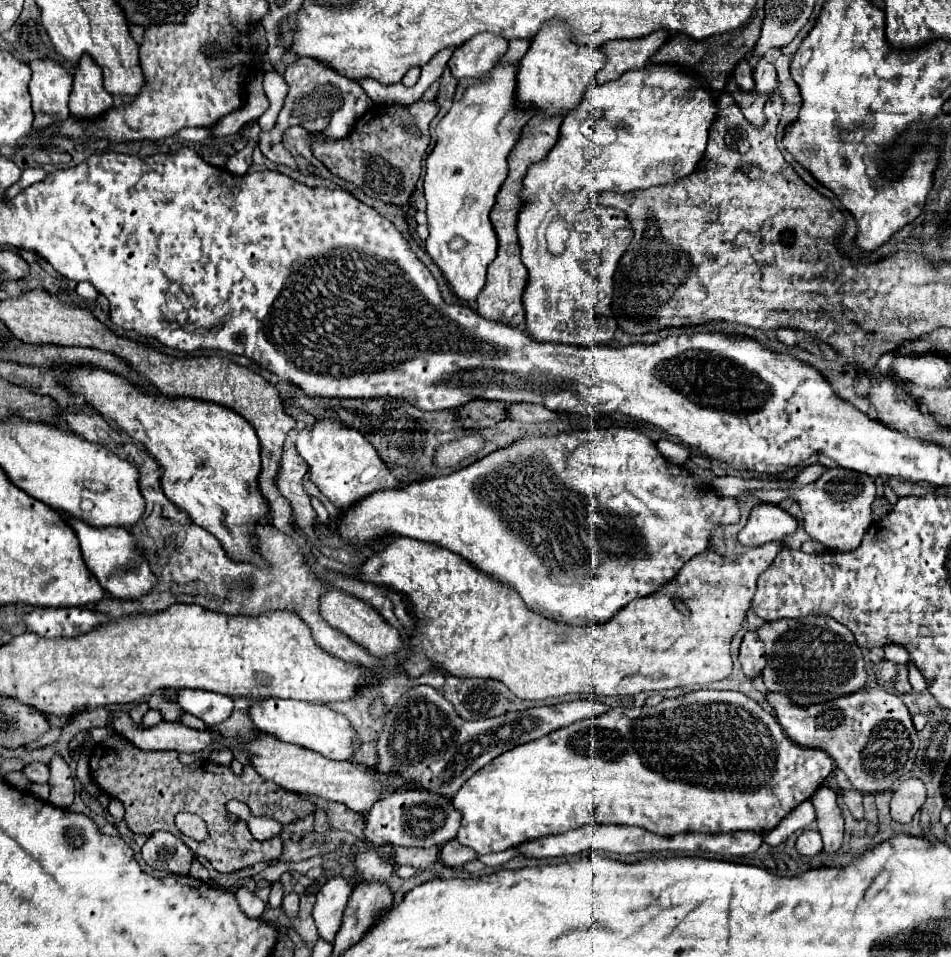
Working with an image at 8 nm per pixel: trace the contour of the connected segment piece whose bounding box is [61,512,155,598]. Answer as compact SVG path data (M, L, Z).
M61 512L61 516L71 524L81 542L81 550L85 556L85 564L97 576L99 584L115 598L135 598L143 592L149 592L155 584L155 576L149 570L147 560L141 558L135 548L135 538L125 528L89 528L89 524L81 524L81 520Z

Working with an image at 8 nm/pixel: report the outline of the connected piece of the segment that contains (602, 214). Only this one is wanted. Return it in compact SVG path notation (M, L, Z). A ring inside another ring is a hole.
M647 64L641 70L627 70L615 82L595 84L583 96L581 104L565 116L559 142L551 148L545 160L531 164L527 172L523 182L525 206L521 208L517 222L521 260L529 270L529 282L523 294L525 320L527 332L535 340L573 346L611 344L617 330L617 322L609 308L613 300L613 274L619 258L633 238L633 230L621 210L595 204L593 194L603 190L629 192L643 188L643 180L639 186L639 178L645 178L645 188L649 188L665 184L667 178L671 184L689 176L689 172L693 172L693 168L697 168L703 160L709 128L715 118L717 104L705 84L701 84L701 80L693 80L689 72L673 68L673 64ZM555 218L561 218L569 228L561 254L551 254L547 250L545 230Z

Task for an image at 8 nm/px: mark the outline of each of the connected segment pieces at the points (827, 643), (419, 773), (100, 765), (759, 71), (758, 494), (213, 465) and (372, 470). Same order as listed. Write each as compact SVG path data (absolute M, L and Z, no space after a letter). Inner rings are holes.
M805 616L799 620L765 622L757 628L767 650L763 682L769 692L787 694L795 704L809 706L857 692L867 686L865 662L855 636L829 616Z
M413 686L385 714L385 724L377 738L375 770L381 774L395 772L403 778L407 788L429 790L433 794L451 798L477 770L481 770L499 754L603 712L607 712L605 704L575 700L469 722L457 716L453 704L449 704L449 700L445 700L435 688Z
M113 734L93 746L89 770L99 790L123 802L123 820L131 832L145 836L151 836L157 830L171 832L181 838L193 854L207 858L217 872L235 872L257 862L275 862L283 852L281 838L257 842L251 836L245 820L235 824L229 822L229 812L225 810L229 800L245 802L253 816L269 816L281 824L293 824L315 812L315 806L309 798L301 798L295 792L285 792L285 788L261 778L253 764L245 764L241 776L233 774L229 764L215 764L211 760L197 760L185 766L179 762L177 752L143 752L119 734ZM179 812L201 816L207 824L209 836L197 842L181 834L175 826L175 816Z
M761 58L755 66L755 88L759 92L771 92L777 88L777 72L775 72L775 66L771 62L767 62L765 58Z
M827 468L815 482L807 486L797 486L797 484L783 486L779 482L743 480L733 476L715 478L711 484L723 496L739 496L743 492L751 492L759 502L779 504L785 498L795 500L803 512L805 532L833 552L851 552L861 544L863 534L871 524L871 504L875 500L875 490L877 490L873 478L845 468Z
M77 368L77 372L65 372L61 384L71 394L83 394L85 402L93 406L103 418L111 418L119 430L129 434L135 442L141 442L149 454L161 466L161 490L163 494L181 510L185 510L195 524L211 532L223 548L229 552L233 560L255 562L261 566L261 556L253 552L251 538L253 528L261 518L269 518L269 506L257 488L257 476L261 472L259 458L259 438L249 422L241 418L237 412L227 406L195 400L195 398L173 398L161 392L149 394L137 384L129 384L129 380L121 380L121 376L113 376L113 372L101 372L101 368Z
M317 420L303 428L297 436L297 450L309 464L311 480L337 506L337 510L345 510L353 502L381 488L399 488L393 470L383 464L373 444L369 444L361 432L341 424L339 420Z

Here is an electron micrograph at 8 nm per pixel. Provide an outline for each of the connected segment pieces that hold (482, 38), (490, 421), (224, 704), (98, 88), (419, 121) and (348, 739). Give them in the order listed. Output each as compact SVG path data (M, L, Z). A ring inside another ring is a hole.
M479 32L469 40L469 44L463 44L457 48L449 60L449 68L453 76L459 78L475 78L489 68L493 68L495 60L499 60L509 48L507 40L501 40L501 36L493 36L489 32Z
M471 400L469 404L461 406L459 412L459 424L465 428L477 428L477 426L495 426L497 422L507 418L507 404L505 402L493 402L493 400Z
M177 690L177 704L211 728L227 720L233 712L233 698L205 690Z
M81 56L75 66L69 112L75 118L97 118L113 106L113 96L103 88L103 72L91 56Z
M415 102L409 106L375 104L341 140L317 140L309 134L311 152L327 170L343 180L353 182L367 196L387 204L407 204L421 176L421 160L429 146L429 124L439 110L437 102Z
M269 698L251 708L251 720L261 732L269 732L285 742L317 750L331 760L351 760L351 756L355 754L355 744L359 742L355 730L351 728L351 722L325 704L305 704L301 700Z

